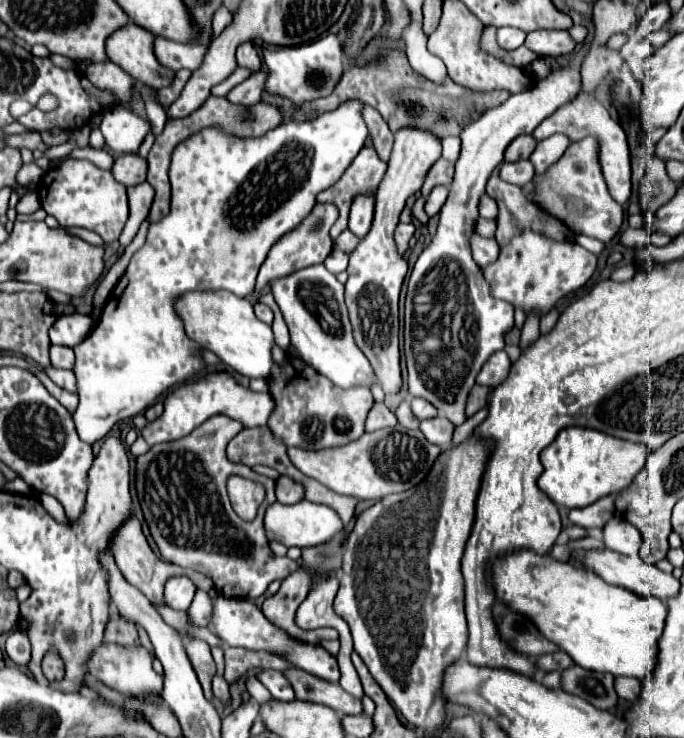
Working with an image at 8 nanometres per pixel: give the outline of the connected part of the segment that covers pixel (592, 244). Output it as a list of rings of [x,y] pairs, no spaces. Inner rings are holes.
[[[585,234],[577,236],[577,244],[581,244],[585,250],[589,250],[589,252],[593,252],[593,254],[601,254],[603,248],[605,248],[605,244],[603,244],[601,240],[591,238],[591,236],[585,236]]]

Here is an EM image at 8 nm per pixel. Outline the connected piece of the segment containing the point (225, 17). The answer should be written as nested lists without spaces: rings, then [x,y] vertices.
[[[221,6],[219,10],[217,10],[213,16],[212,20],[212,28],[213,35],[219,36],[227,26],[232,22],[233,15],[232,13],[225,7]]]

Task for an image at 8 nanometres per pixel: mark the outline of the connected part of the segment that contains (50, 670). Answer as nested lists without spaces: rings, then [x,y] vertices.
[[[49,650],[41,662],[45,678],[49,681],[59,681],[64,677],[65,669],[63,661],[55,650]]]

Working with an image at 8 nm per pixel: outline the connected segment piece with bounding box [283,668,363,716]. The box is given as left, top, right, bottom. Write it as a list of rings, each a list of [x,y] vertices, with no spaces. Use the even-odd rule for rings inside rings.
[[[287,668],[287,670],[283,670],[283,674],[291,682],[297,700],[325,704],[325,706],[333,708],[341,716],[345,716],[345,714],[361,714],[363,712],[361,700],[347,694],[339,684],[321,680],[321,678],[311,676],[311,674],[303,672],[303,670],[297,670],[297,668]]]

